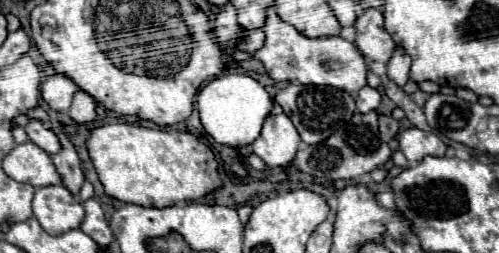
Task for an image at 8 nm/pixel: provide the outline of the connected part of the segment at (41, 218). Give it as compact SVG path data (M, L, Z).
M44 186L34 194L32 210L40 226L50 234L58 236L68 230L80 228L84 220L84 208L78 198L66 186Z

